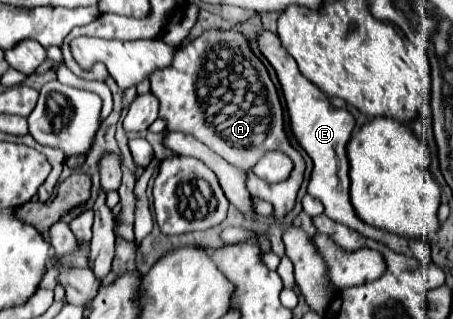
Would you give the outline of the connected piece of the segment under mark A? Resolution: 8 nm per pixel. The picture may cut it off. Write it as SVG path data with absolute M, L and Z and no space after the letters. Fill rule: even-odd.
M210 31L200 35L188 47L176 51L176 57L170 67L154 71L150 75L150 85L152 93L160 101L160 117L168 121L166 129L194 135L198 141L202 141L204 145L214 149L220 157L224 157L228 163L240 169L252 169L258 163L258 159L268 151L286 153L294 163L290 177L274 185L266 183L258 175L248 175L248 191L254 197L274 205L274 217L284 217L288 211L294 209L298 189L304 181L304 159L288 143L288 137L284 133L282 105L278 101L276 87L268 77L268 71L262 65L262 61L250 51L248 41L242 33ZM208 61L214 61L214 79L222 79L220 111L214 111L212 107L204 105L196 93L198 73ZM232 71L236 71L236 85L230 85L230 81L226 81Z

